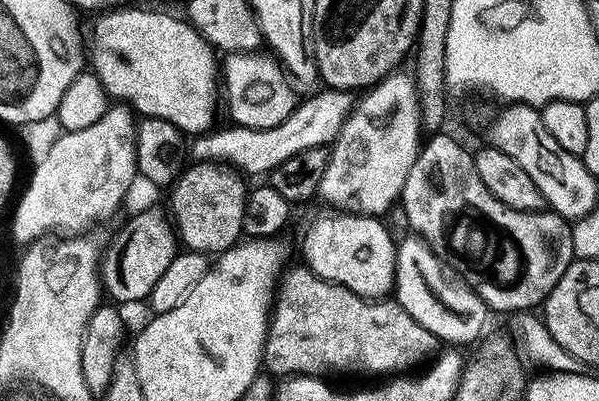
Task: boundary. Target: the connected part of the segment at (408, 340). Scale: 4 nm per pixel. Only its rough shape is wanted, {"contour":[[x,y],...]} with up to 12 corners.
{"contour":[[301,264],[280,275],[266,355],[389,376],[439,339],[400,302]]}

